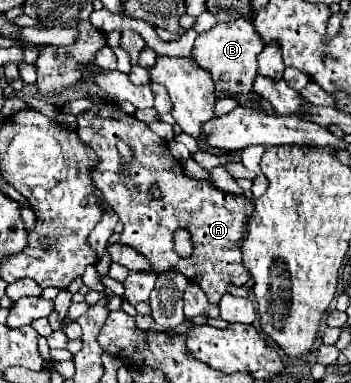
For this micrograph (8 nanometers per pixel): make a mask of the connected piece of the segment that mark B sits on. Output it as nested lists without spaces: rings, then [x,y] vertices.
[[[253,16],[233,22],[233,24],[215,24],[209,32],[199,34],[193,46],[193,58],[201,68],[205,68],[215,82],[215,98],[233,98],[253,90],[257,76],[257,54],[263,50],[263,40],[259,38]]]

